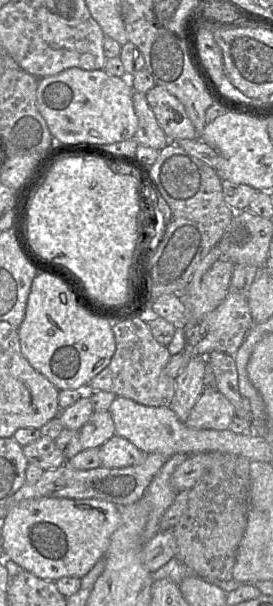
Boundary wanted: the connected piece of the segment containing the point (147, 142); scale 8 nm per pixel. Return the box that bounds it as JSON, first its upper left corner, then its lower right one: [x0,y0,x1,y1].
[132,91,170,151]

